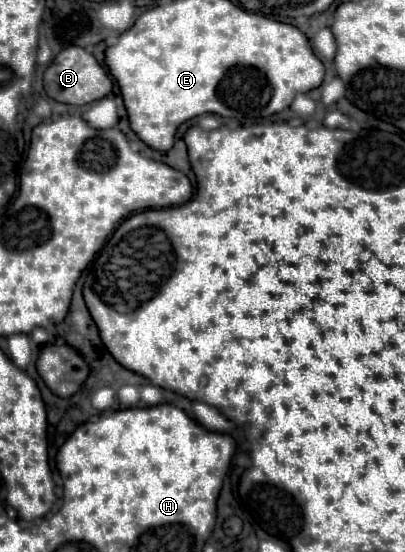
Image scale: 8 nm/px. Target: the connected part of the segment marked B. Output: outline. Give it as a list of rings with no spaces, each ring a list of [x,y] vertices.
[[[77,45],[63,49],[53,59],[53,63],[47,67],[47,71],[43,75],[43,85],[45,85],[45,91],[47,91],[49,97],[53,97],[61,103],[69,103],[69,105],[87,105],[95,99],[103,99],[113,89],[111,77],[97,63],[93,53],[89,53],[89,51],[85,51],[83,47],[77,47]]]

